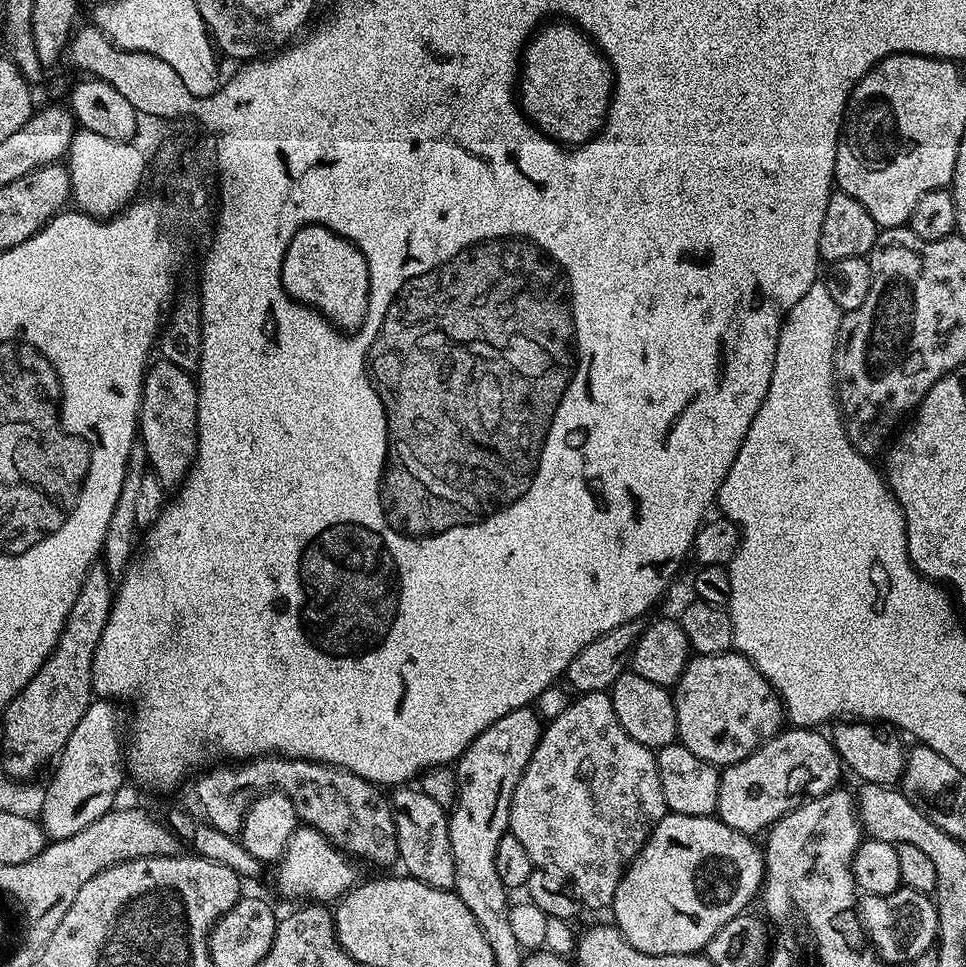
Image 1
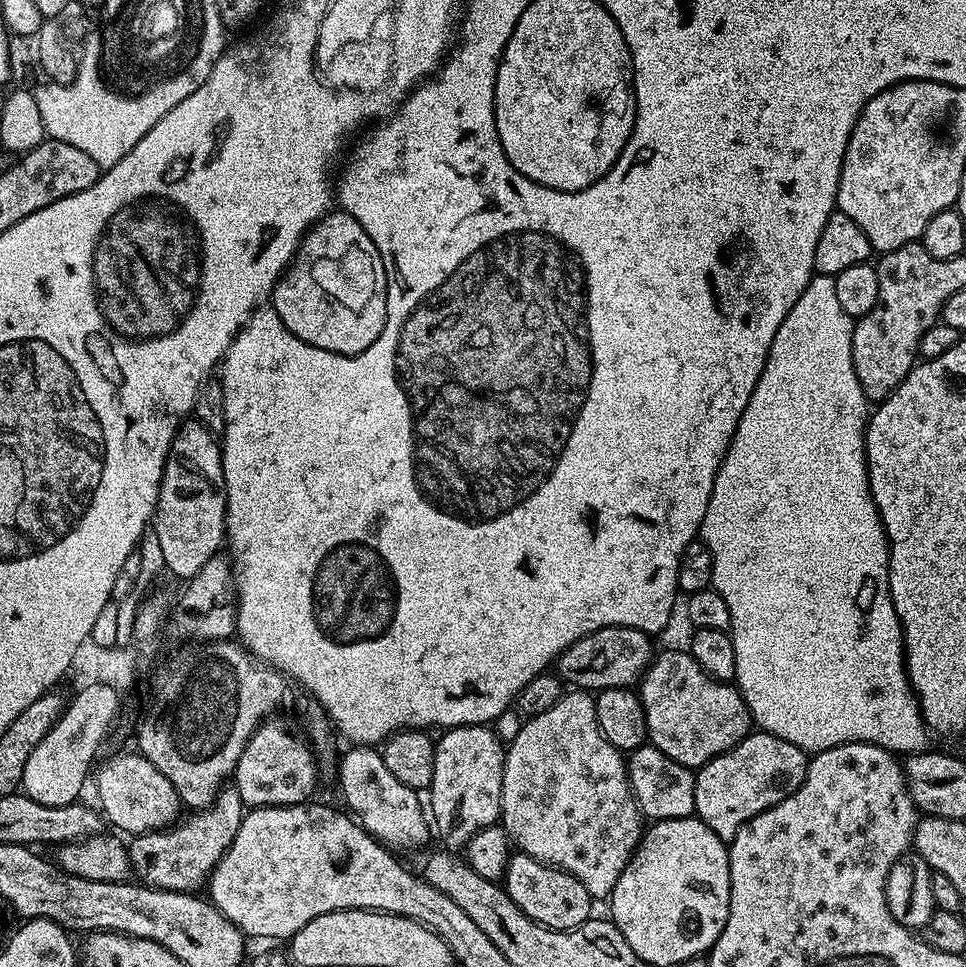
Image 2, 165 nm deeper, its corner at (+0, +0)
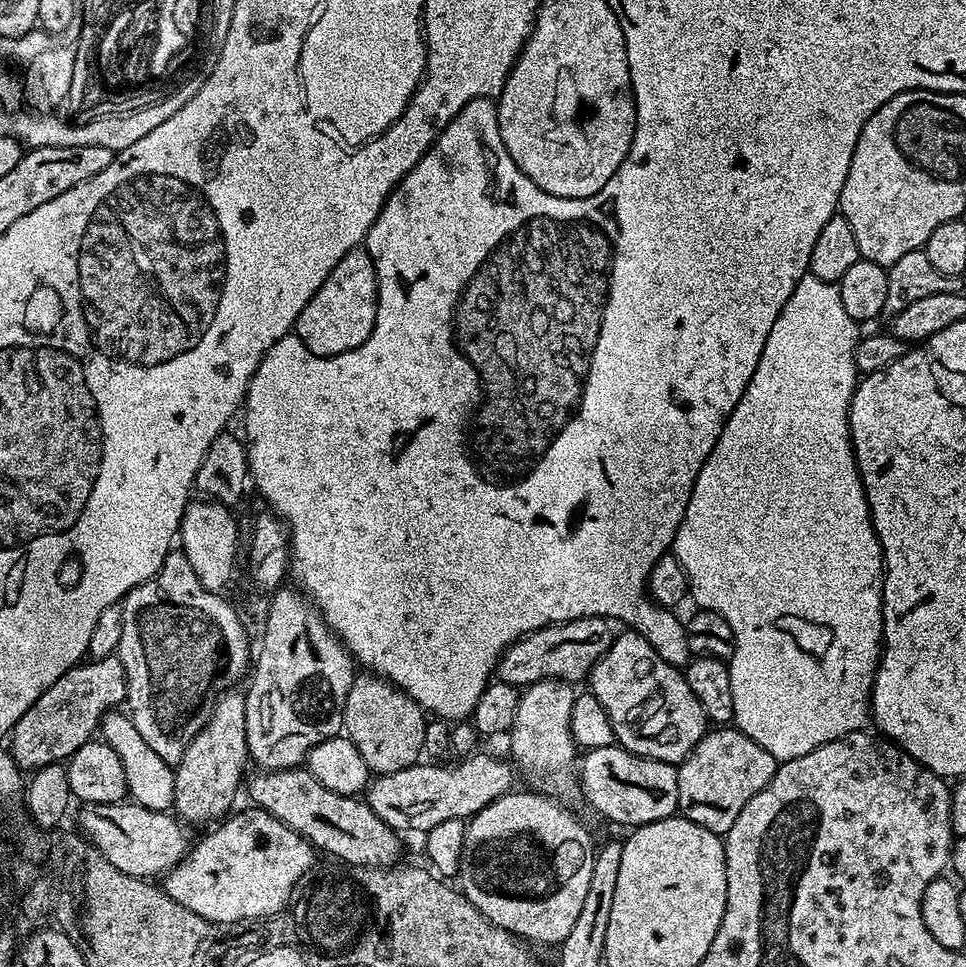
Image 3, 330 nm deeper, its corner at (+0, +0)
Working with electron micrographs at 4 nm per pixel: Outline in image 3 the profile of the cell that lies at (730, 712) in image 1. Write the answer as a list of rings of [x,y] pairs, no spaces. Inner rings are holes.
[[[631,630],[619,633],[610,650],[593,666],[590,691],[602,702],[602,710],[614,726],[616,744],[639,756],[679,765],[710,728],[708,715],[694,698],[683,671],[658,658],[654,646]]]

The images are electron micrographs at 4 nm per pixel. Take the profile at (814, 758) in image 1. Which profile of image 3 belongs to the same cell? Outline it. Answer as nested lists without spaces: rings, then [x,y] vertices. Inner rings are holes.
[[[716,726],[704,733],[704,736],[690,750],[685,760],[681,760],[676,773],[678,774],[678,812],[690,822],[702,826],[706,830],[717,834],[726,834],[730,826],[734,826],[734,818],[742,814],[742,806],[758,794],[774,778],[778,767],[777,760],[772,757],[770,750],[762,750],[754,738],[735,726]]]

